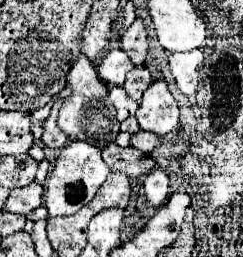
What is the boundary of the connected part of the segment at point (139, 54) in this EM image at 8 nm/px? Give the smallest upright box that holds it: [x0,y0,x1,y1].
[121,19,147,65]

